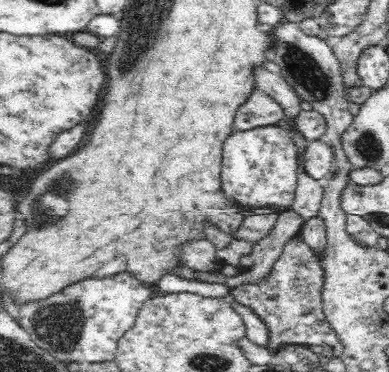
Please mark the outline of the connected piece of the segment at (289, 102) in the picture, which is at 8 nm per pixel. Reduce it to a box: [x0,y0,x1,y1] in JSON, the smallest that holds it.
[256,68,300,118]

